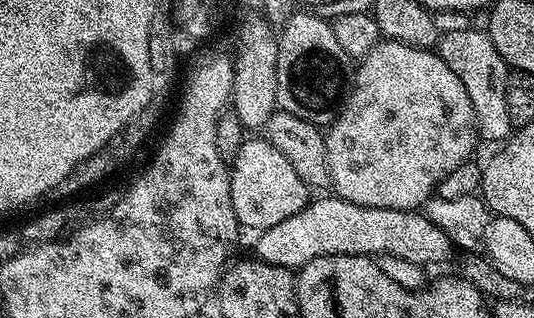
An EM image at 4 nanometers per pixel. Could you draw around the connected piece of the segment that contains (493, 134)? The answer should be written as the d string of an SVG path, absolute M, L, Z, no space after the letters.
M485 29L450 30L447 34L445 31L438 39L436 53L444 60L444 64L448 64L448 68L452 68L452 72L456 72L456 76L460 76L460 84L464 84L468 100L472 100L479 139L483 143L505 142L512 133L506 95L508 67L500 52L496 52L496 44L492 44L489 33Z

